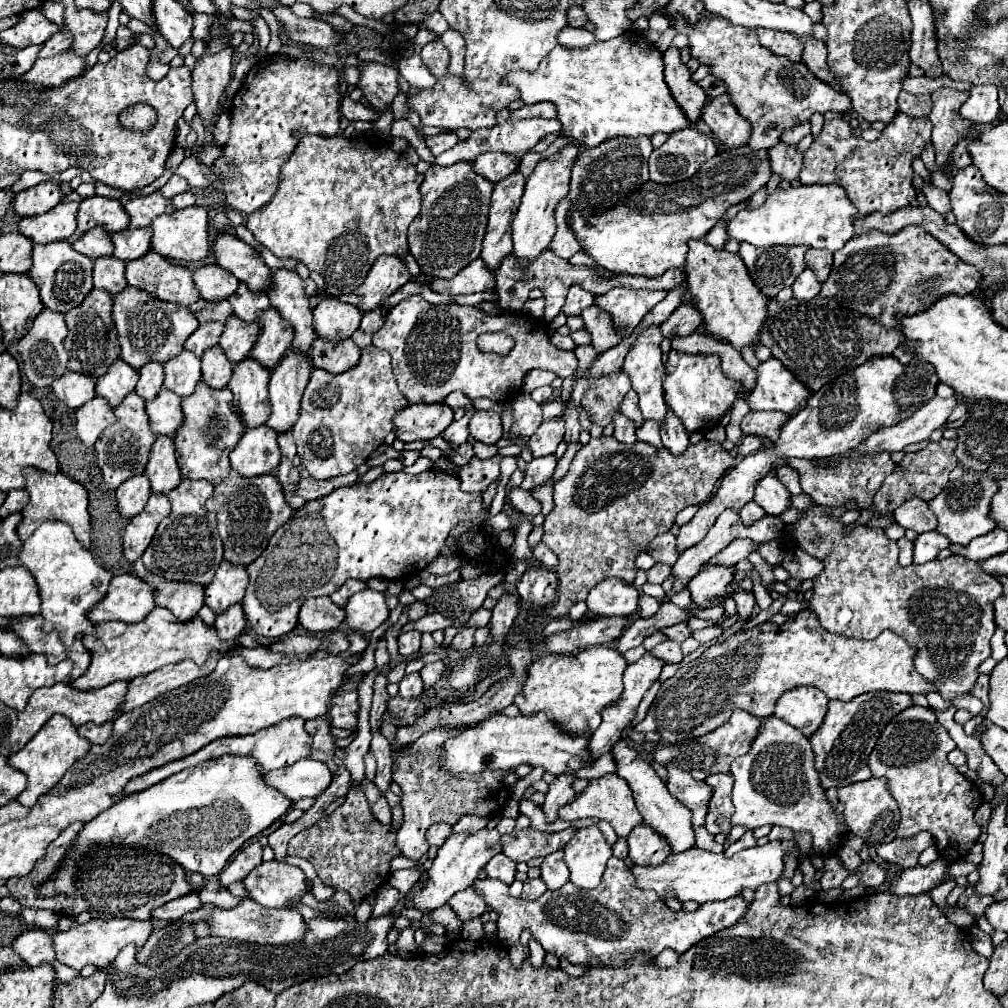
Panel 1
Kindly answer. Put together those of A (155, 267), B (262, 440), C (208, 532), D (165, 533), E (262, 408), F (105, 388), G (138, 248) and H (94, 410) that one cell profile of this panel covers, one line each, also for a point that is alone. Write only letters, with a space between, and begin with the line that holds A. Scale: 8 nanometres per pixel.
A
B
C D
E
F
G
H

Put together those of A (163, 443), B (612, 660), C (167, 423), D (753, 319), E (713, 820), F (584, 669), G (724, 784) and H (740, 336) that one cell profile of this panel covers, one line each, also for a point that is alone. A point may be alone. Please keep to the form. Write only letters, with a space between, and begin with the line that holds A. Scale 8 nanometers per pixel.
A
B F
C
D H
E G

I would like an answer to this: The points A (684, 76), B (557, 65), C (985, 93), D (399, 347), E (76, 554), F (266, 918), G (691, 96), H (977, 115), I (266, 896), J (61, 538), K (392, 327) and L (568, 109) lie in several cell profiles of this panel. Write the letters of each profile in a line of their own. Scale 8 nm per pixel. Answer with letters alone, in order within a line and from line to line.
A G
B L
C H
D K
E J
F
I

